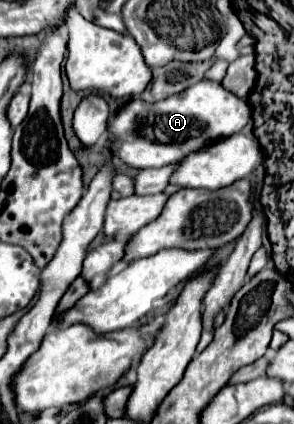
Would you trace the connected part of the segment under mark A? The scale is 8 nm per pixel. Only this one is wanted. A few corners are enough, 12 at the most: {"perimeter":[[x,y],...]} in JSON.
{"perimeter":[[218,81],[154,105],[126,103],[110,149],[134,169],[164,167],[250,123]]}

